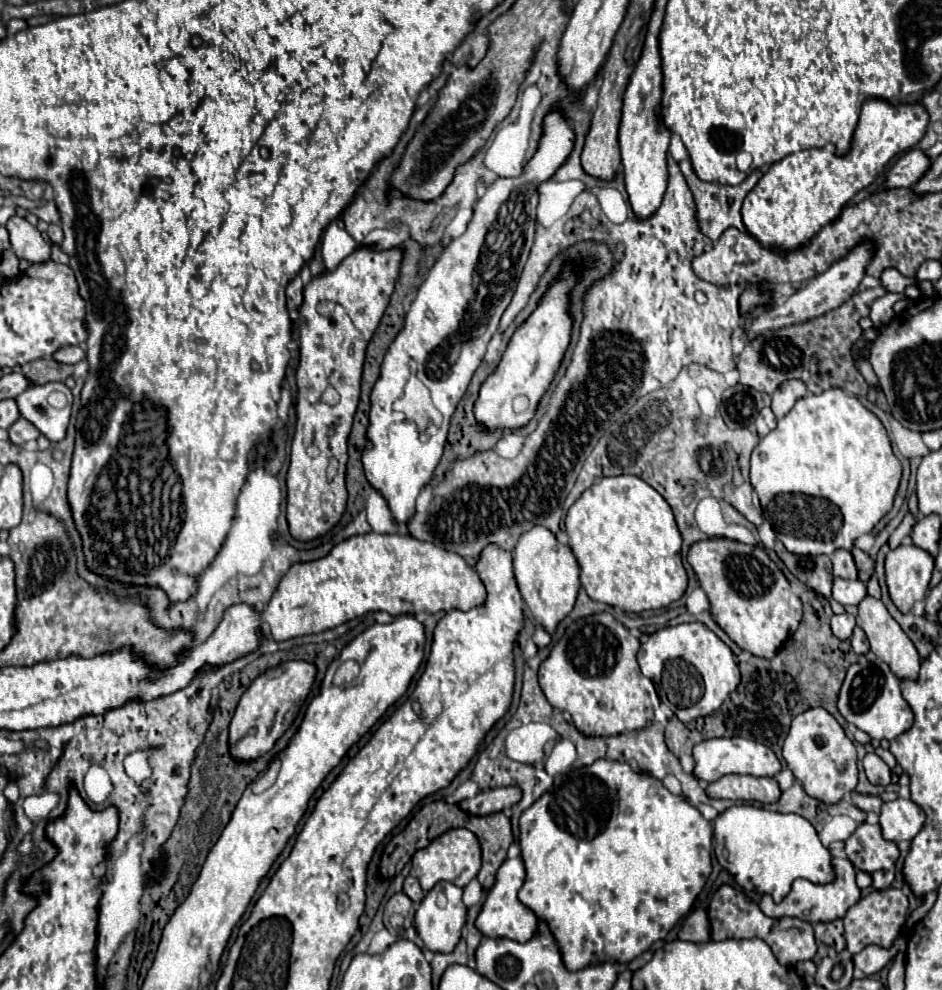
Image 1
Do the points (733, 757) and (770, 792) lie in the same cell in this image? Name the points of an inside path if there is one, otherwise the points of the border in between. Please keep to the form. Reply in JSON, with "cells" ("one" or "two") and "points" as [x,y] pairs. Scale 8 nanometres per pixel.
{"cells":"two","points":[[706,784],[713,783],[714,781],[717,781],[718,779],[724,777],[724,775],[729,774],[753,775],[756,777],[774,777]]}

